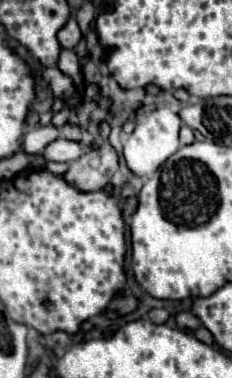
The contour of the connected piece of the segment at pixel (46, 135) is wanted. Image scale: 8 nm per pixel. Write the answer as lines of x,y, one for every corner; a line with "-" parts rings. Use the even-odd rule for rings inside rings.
46,125
46,127
38,127
34,131
28,131
24,135
24,143
22,143
22,149
28,153
28,155
36,155
36,153
42,153
44,147
48,143
52,143
54,139
58,139
60,131
54,127
54,125

